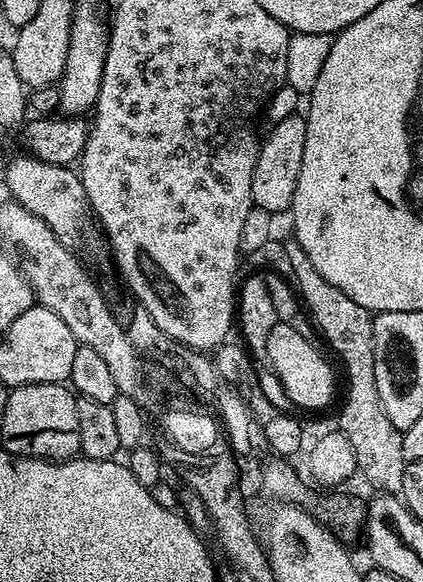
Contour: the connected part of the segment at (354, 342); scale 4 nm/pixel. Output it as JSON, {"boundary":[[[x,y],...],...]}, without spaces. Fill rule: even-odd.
{"boundary":[[[286,239],[284,245],[287,259],[291,261],[291,280],[302,305],[313,321],[314,328],[337,351],[345,367],[345,380],[349,383],[349,389],[345,392],[345,405],[341,408],[339,431],[347,438],[347,442],[351,442],[357,472],[365,475],[377,487],[378,493],[400,493],[406,465],[403,438],[401,431],[391,426],[391,418],[387,418],[387,410],[383,410],[383,402],[379,402],[379,386],[375,386],[374,313],[359,306],[355,298],[347,298],[339,286],[331,286],[331,282],[327,282],[327,278],[323,278],[323,274],[311,266],[311,258],[307,258],[303,246],[299,246],[296,239]]]}

